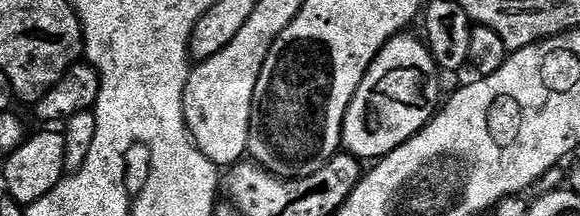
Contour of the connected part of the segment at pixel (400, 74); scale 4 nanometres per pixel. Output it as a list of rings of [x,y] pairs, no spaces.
[[[402,32],[392,38],[378,52],[377,59],[373,61],[372,68],[363,76],[363,80],[347,108],[341,133],[344,149],[360,160],[366,160],[366,158],[380,160],[395,148],[408,142],[410,138],[414,138],[439,109],[439,103],[442,101],[440,77],[442,78],[442,75],[437,69],[429,47],[420,37],[412,38],[409,32]]]

